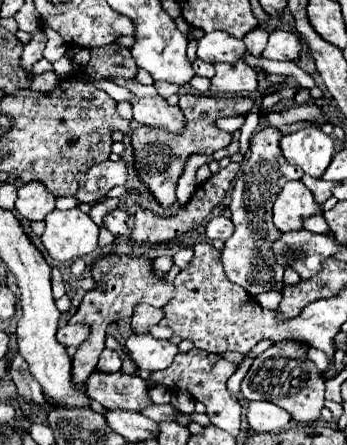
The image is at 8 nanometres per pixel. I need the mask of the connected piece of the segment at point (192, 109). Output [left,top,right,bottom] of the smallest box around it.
[132,95,254,207]

